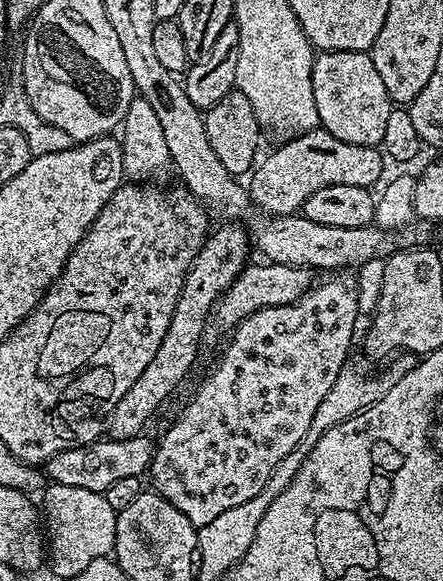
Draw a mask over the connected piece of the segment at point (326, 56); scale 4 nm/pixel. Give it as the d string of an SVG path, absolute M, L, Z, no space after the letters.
M321 51L313 60L311 69L311 89L315 93L315 109L319 113L319 124L331 137L347 141L347 145L367 145L380 148L384 141L387 119L395 104L375 69L375 61L369 51Z

